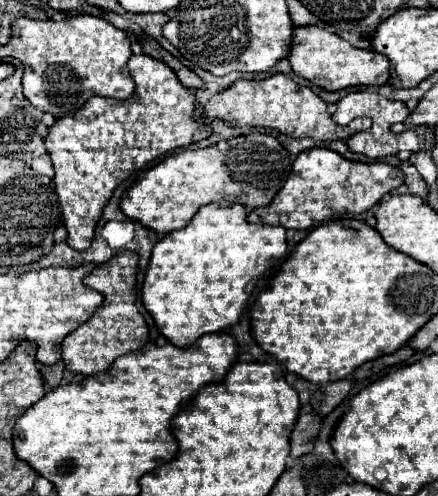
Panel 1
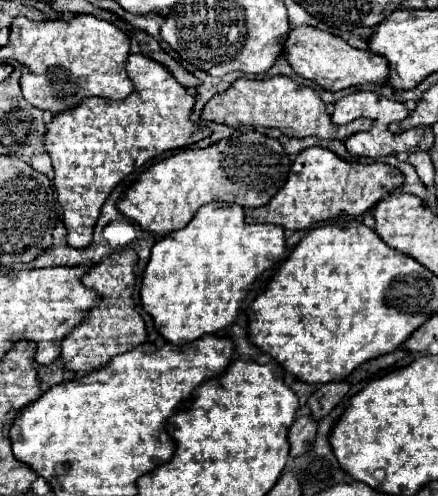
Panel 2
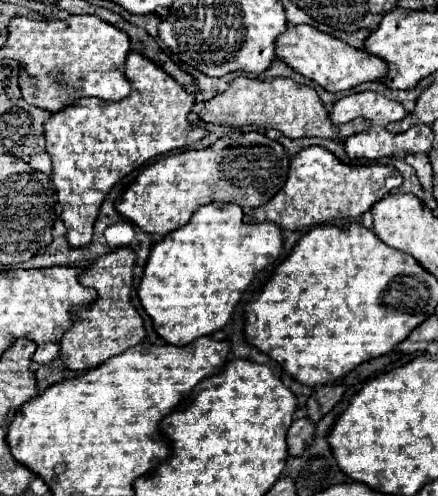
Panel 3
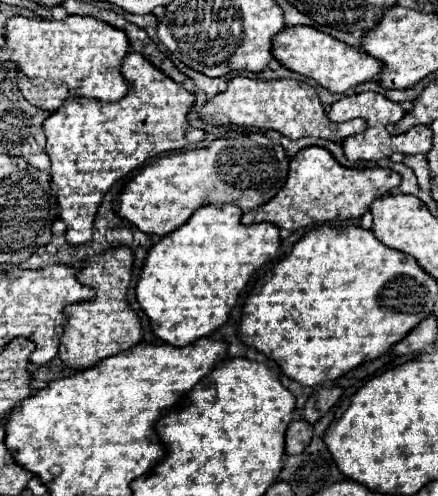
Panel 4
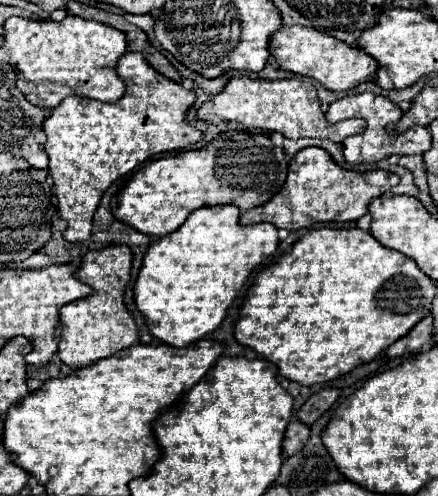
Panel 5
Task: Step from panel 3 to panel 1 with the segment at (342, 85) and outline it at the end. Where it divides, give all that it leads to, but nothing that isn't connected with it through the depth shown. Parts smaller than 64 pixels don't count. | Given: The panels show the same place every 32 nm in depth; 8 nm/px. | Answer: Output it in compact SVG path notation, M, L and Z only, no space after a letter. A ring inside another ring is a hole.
M298 26L292 34L288 62L294 74L310 80L312 84L336 92L350 86L384 86L390 80L388 58L372 50L360 50L350 46L336 34L330 34L318 26Z

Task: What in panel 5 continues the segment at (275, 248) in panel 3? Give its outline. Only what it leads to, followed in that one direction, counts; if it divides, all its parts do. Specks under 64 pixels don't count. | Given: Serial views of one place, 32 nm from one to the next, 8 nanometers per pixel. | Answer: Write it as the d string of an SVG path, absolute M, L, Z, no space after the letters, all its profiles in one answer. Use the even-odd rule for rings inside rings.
M204 206L188 216L188 220L172 234L166 234L154 242L144 254L142 268L134 284L134 302L142 316L148 320L146 326L152 336L170 346L188 346L212 330L216 330L224 318L224 312L248 280L248 276L266 260L274 260L278 248L278 230L274 224L238 224L240 210L236 206Z

